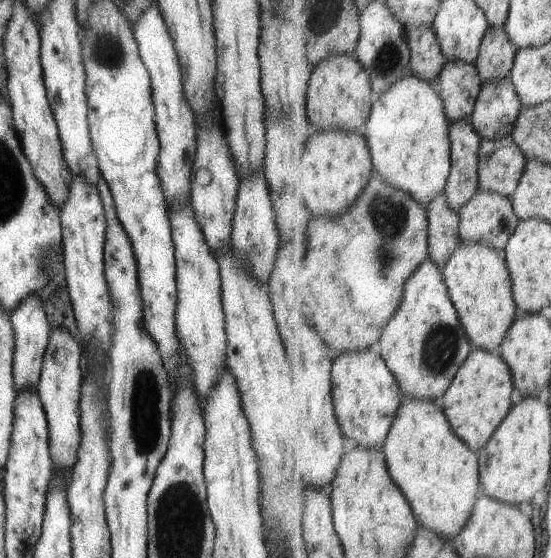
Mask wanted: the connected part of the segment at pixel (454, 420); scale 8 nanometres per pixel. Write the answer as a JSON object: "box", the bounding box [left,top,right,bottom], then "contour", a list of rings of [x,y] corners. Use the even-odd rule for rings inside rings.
{"box":[442,348,514,454],"contour":[[[474,348],[462,370],[454,378],[449,390],[442,396],[442,411],[457,436],[477,454],[490,443],[495,431],[510,415],[513,406],[514,376],[509,365],[497,353]]]}

